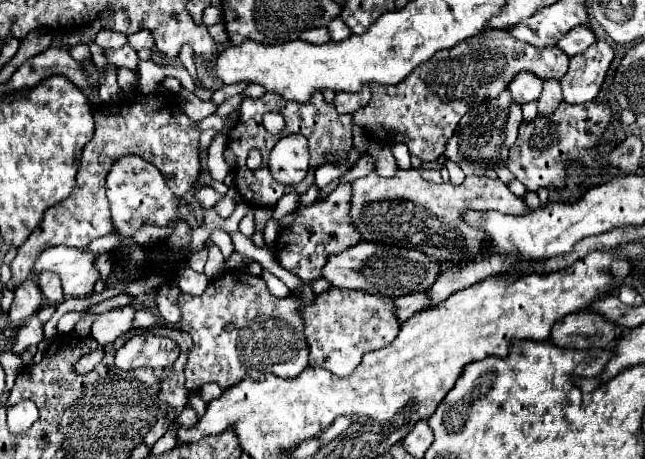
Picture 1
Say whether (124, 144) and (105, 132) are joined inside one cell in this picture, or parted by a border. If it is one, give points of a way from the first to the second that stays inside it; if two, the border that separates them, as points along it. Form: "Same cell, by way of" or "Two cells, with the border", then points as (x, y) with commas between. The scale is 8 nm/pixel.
Same cell, by way of (118, 135)

